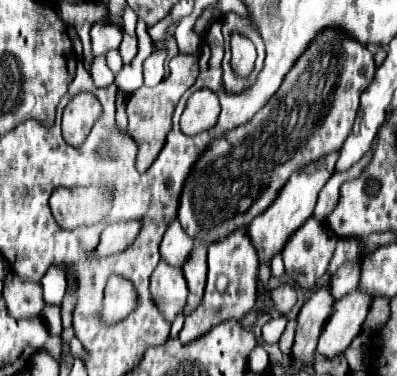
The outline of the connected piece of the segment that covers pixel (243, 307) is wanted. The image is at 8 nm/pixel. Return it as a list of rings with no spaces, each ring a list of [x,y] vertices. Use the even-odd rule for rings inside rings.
[[[244,229],[236,231],[224,241],[210,245],[208,247],[208,283],[206,283],[204,299],[186,317],[186,323],[180,331],[180,341],[184,343],[194,341],[196,337],[202,337],[204,333],[208,333],[208,329],[212,329],[220,321],[242,319],[244,315],[248,315],[256,303],[256,277],[258,277],[258,255],[250,239],[244,235]],[[220,279],[228,279],[224,289],[218,287]]]

